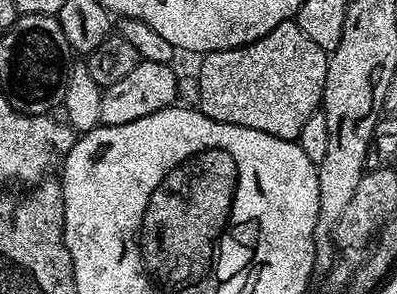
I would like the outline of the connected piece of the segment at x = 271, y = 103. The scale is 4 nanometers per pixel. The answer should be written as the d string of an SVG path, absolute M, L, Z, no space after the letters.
M294 20L277 24L261 40L228 50L214 50L202 55L199 66L199 102L197 109L205 116L225 124L237 124L245 128L257 128L257 132L269 132L269 136L284 138L290 142L298 139L305 120L320 109L327 75L328 51L317 48Z

